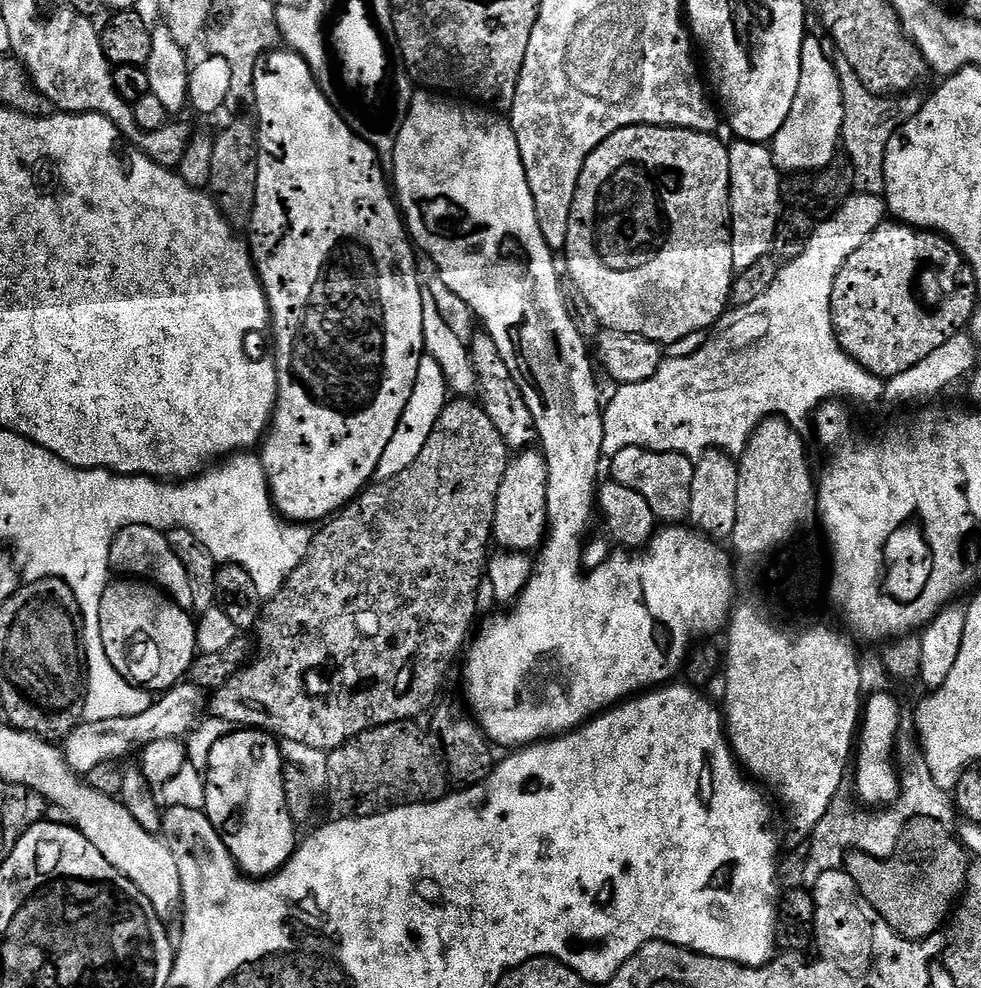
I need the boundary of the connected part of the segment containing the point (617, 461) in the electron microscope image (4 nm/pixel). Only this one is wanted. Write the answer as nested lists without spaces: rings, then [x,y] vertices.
[[[627,448],[611,457],[610,464],[611,479],[642,494],[642,498],[650,502],[650,510],[656,515],[657,521],[668,526],[676,526],[688,520],[696,469],[693,457],[683,456],[677,452],[655,452],[649,448]]]

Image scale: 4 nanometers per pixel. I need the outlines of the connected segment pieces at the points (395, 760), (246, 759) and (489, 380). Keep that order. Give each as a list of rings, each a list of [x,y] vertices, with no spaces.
[[[404,721],[371,728],[330,751],[326,795],[339,817],[357,820],[403,804],[444,799],[448,792],[445,767],[431,737],[418,725],[415,721]]]
[[[232,730],[213,749],[206,753],[206,783],[204,786],[203,810],[208,820],[218,830],[222,842],[228,847],[240,871],[249,878],[267,878],[280,871],[298,847],[297,825],[293,824],[286,810],[286,790],[284,789],[285,758],[281,745],[266,732],[255,730]]]
[[[483,330],[477,331],[471,343],[467,345],[467,349],[476,375],[478,403],[484,409],[486,418],[494,422],[498,434],[502,436],[502,442],[506,442],[509,450],[531,449],[538,440],[534,414],[530,414],[526,406],[526,398],[522,398],[522,390],[518,390],[518,382],[514,382],[510,369],[502,360],[502,354],[498,354],[498,346],[494,346],[494,338],[490,338]]]

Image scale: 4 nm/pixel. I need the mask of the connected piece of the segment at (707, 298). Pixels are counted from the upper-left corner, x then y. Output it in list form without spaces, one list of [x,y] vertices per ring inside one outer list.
[[[635,124],[610,134],[595,148],[580,172],[574,202],[568,219],[568,233],[562,249],[568,263],[571,287],[580,291],[598,316],[601,329],[622,334],[634,334],[655,344],[667,346],[692,336],[695,332],[707,333],[708,327],[719,325],[730,304],[732,281],[737,273],[732,249],[732,199],[730,198],[730,154],[729,145],[711,132],[695,132],[689,128],[669,128],[663,124]]]

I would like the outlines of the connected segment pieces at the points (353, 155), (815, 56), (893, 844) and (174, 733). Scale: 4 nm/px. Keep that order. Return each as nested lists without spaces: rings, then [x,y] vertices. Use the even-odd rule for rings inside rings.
[[[273,50],[267,52],[267,54],[265,54],[265,56],[254,66],[254,94],[256,95],[254,120],[258,125],[258,147],[260,153],[258,154],[258,194],[256,195],[256,205],[252,211],[252,222],[250,225],[250,233],[252,232],[250,251],[252,253],[252,263],[256,265],[256,273],[260,276],[260,284],[264,287],[264,293],[268,299],[270,336],[273,336],[273,338],[276,339],[276,356],[274,355],[274,363],[276,365],[276,377],[278,378],[276,410],[272,414],[271,425],[262,441],[262,449],[264,448],[264,452],[262,451],[262,463],[264,466],[264,473],[268,479],[268,490],[272,494],[272,502],[275,504],[277,512],[280,513],[283,519],[289,522],[312,526],[315,525],[315,520],[320,520],[319,522],[327,521],[329,518],[337,515],[341,510],[347,508],[365,488],[373,483],[376,471],[380,468],[380,463],[382,462],[382,454],[386,454],[386,446],[390,446],[390,438],[394,438],[394,430],[398,430],[398,422],[402,418],[402,414],[410,402],[410,394],[414,390],[414,382],[418,378],[420,359],[426,355],[424,331],[422,330],[422,298],[426,295],[426,292],[422,287],[422,280],[420,282],[419,278],[416,277],[417,253],[414,251],[413,241],[410,239],[406,231],[406,225],[402,219],[402,213],[398,207],[397,201],[394,199],[393,193],[390,191],[389,181],[388,184],[384,181],[384,172],[378,165],[376,165],[376,163],[378,163],[376,151],[374,151],[365,140],[358,138],[358,134],[354,134],[354,130],[350,130],[348,123],[341,118],[336,107],[326,98],[326,94],[320,88],[320,83],[318,83],[316,77],[313,76],[312,70],[308,67],[307,63],[299,53],[291,50],[283,50],[284,52],[280,51],[281,50]]]
[[[806,38],[802,42],[802,74],[798,78],[798,94],[782,130],[770,141],[772,157],[781,173],[807,174],[836,159],[842,144],[844,130],[844,95],[840,85],[840,72],[818,41]]]
[[[904,710],[900,713],[894,760],[900,777],[900,793],[895,802],[875,811],[878,812],[876,814],[868,814],[866,812],[869,811],[851,808],[846,797],[837,797],[826,817],[818,822],[818,826],[810,834],[808,860],[800,872],[799,887],[812,891],[822,874],[839,871],[845,865],[849,852],[866,853],[876,860],[888,860],[896,853],[905,826],[912,820],[920,817],[930,818],[949,830],[957,825],[958,813],[953,797],[937,786],[926,764],[919,737],[916,735],[916,718],[913,711]]]
[[[181,682],[168,689],[159,697],[157,704],[149,706],[145,712],[133,716],[108,716],[105,720],[81,723],[63,741],[62,751],[73,772],[89,774],[103,763],[116,764],[123,756],[139,753],[148,744],[163,740],[180,740],[201,719],[200,711],[205,711],[206,696],[203,691],[189,682]]]

